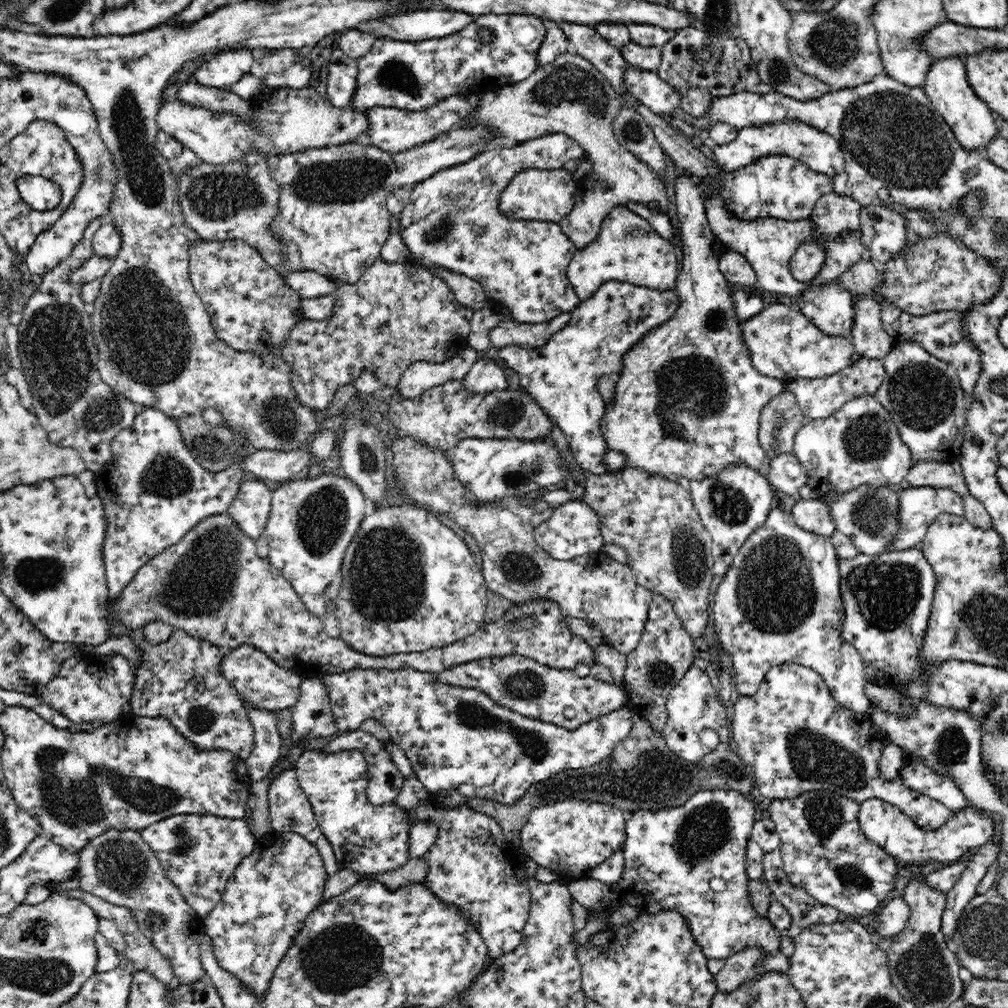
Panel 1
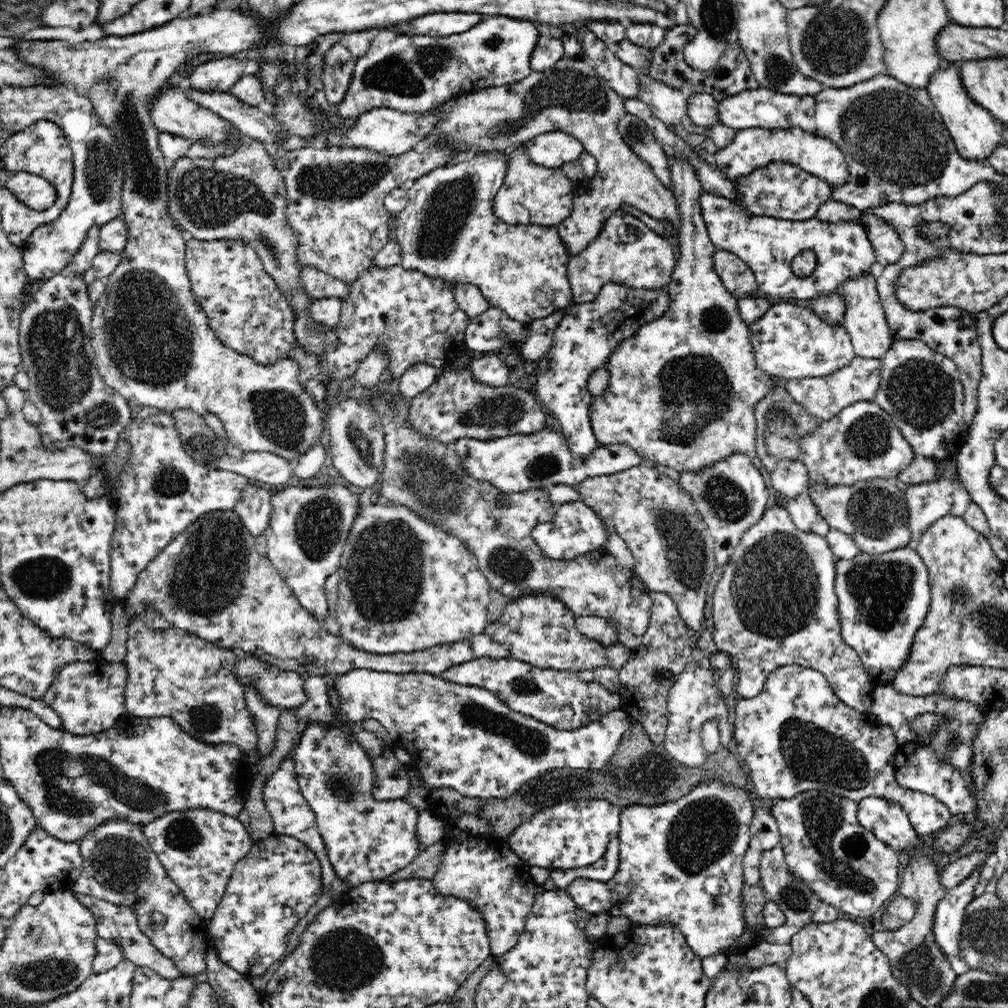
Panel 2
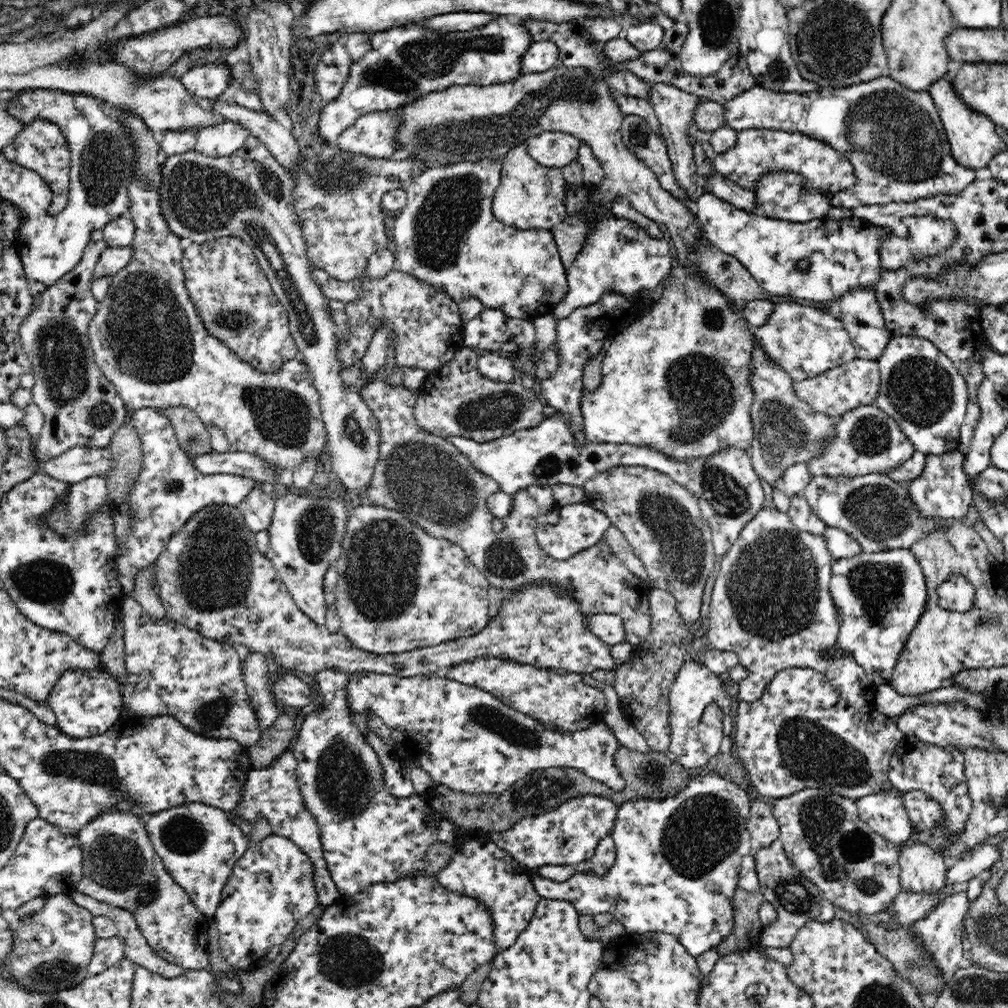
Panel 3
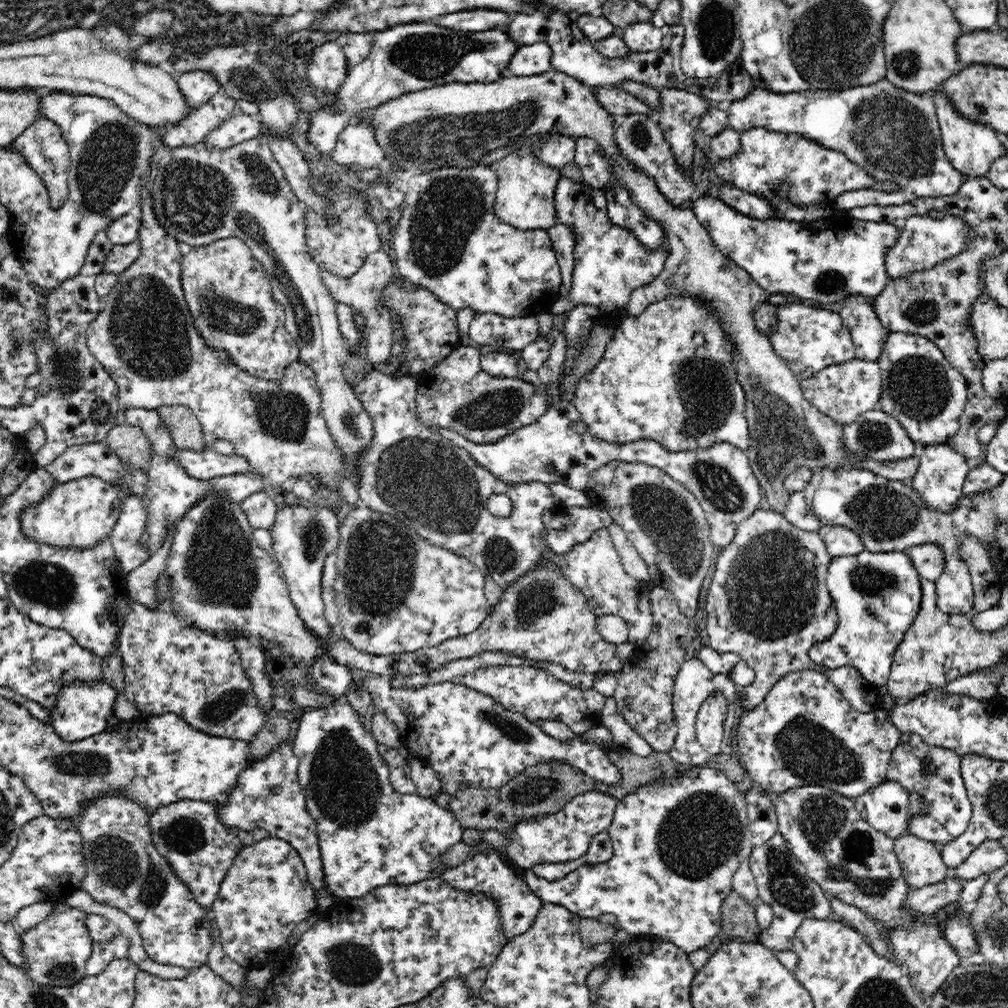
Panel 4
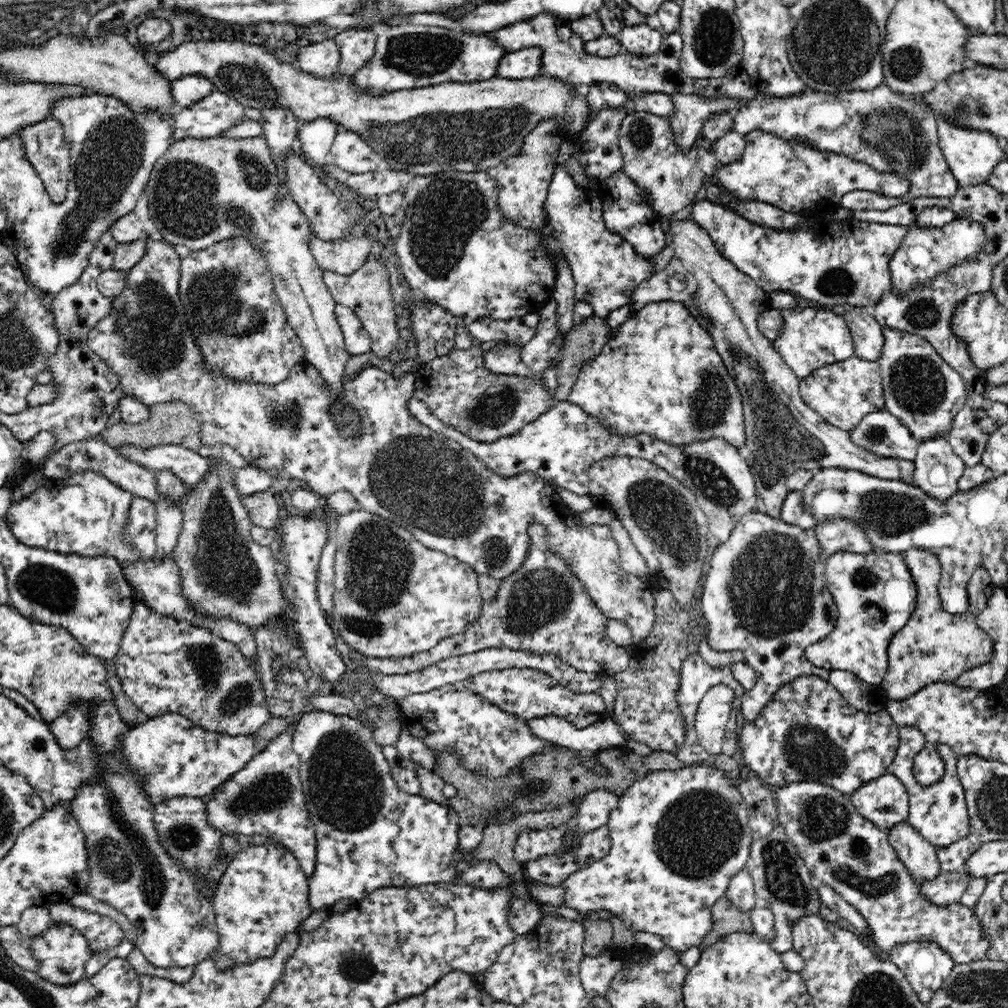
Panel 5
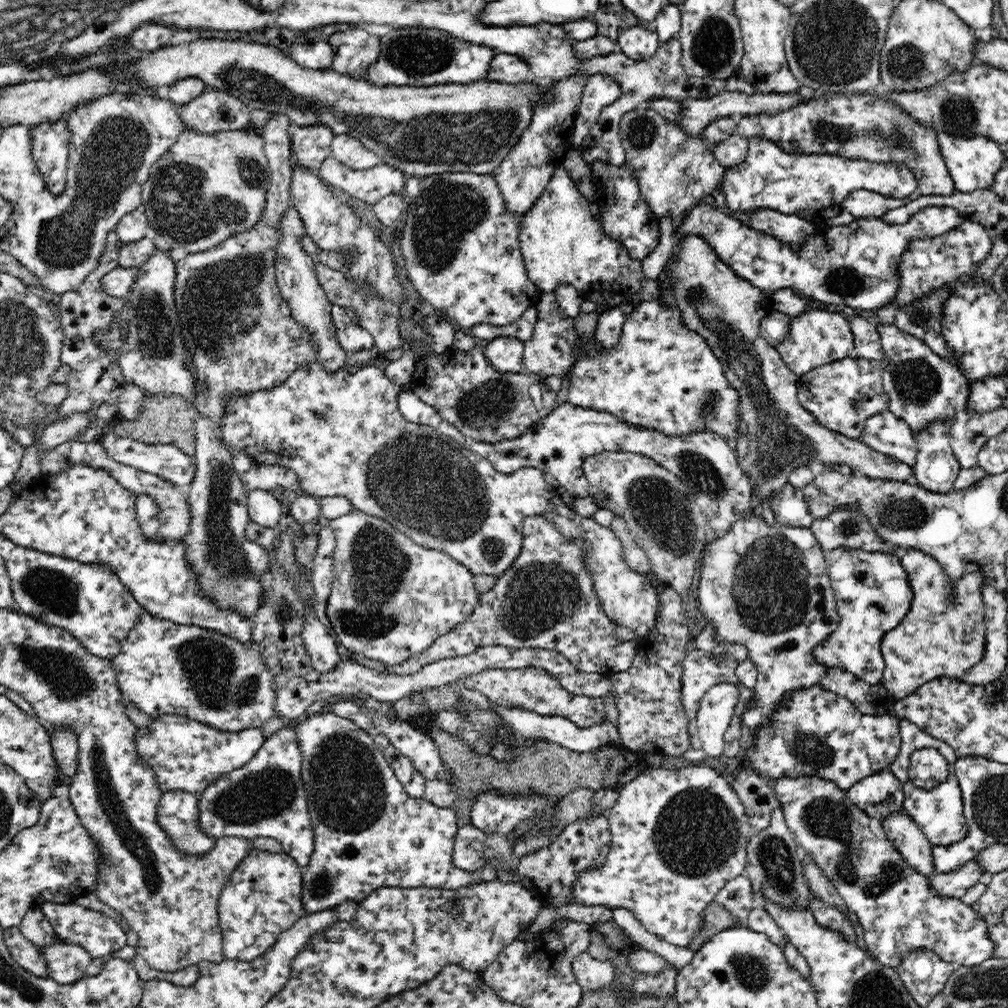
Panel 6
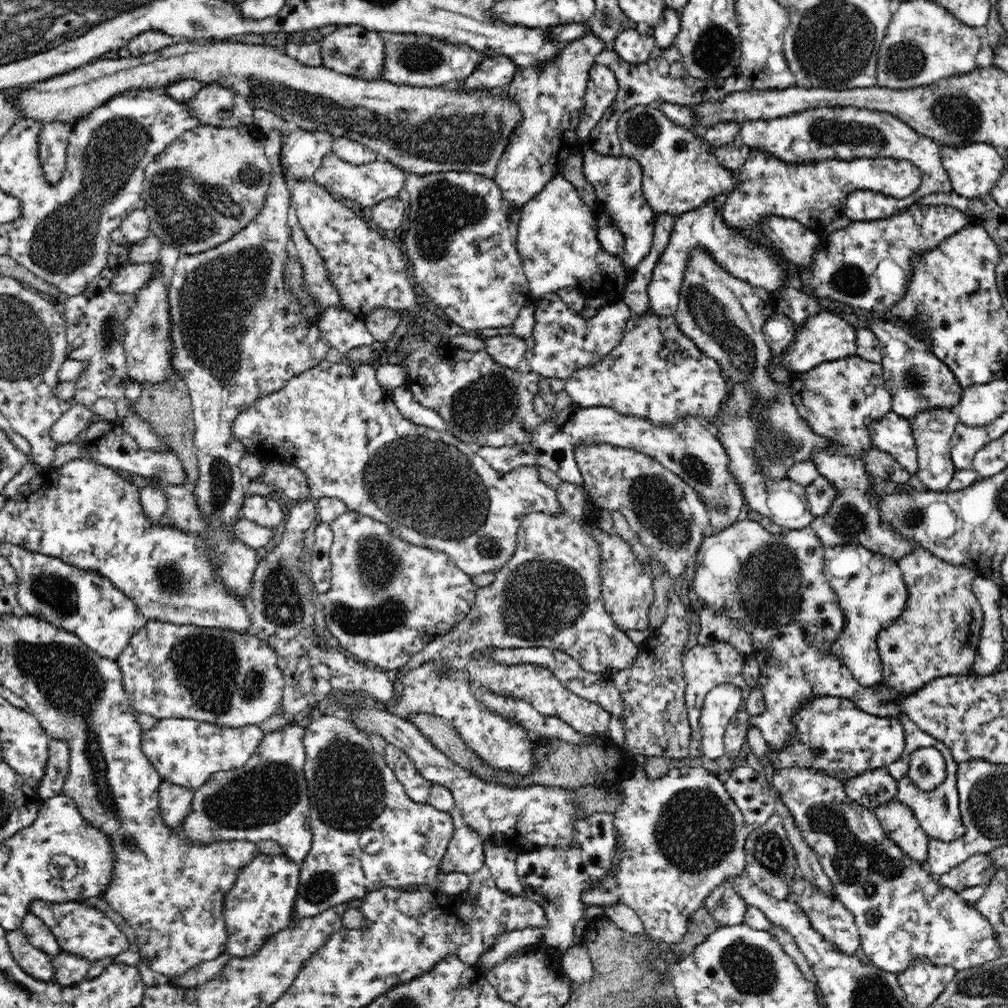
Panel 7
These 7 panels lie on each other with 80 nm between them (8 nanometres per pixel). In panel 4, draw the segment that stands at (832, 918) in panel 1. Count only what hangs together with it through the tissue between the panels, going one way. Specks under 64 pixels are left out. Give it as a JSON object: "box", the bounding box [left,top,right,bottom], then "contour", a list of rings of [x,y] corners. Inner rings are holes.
{"box":[748,830,833,953],"contour":[[[778,830],[770,840],[758,841],[757,847],[748,858],[749,868],[757,884],[758,900],[770,905],[774,913],[772,924],[761,931],[759,942],[764,943],[764,946],[775,953],[791,950],[796,930],[804,919],[833,917],[833,910],[830,908],[830,901],[826,898],[825,892],[808,876],[806,868],[794,856],[787,844],[788,842]]]}

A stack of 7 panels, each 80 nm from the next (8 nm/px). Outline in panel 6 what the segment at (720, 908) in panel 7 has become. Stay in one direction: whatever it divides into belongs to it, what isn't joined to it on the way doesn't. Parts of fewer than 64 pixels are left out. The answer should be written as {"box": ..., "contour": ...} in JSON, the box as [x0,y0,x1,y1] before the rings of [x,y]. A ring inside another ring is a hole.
{"box":[711,874,754,926],"contour":[[[745,874],[729,880],[712,898],[711,904],[722,905],[736,919],[737,924],[747,926],[748,912],[754,908],[752,883]]]}

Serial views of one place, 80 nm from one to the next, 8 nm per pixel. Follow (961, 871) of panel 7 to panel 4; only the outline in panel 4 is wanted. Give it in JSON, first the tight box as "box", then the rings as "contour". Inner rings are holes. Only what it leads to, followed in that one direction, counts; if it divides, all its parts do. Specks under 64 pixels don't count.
{"box":[907,873,964,916],"contour":[[[949,873],[943,882],[922,887],[910,888],[907,896],[907,908],[917,916],[931,916],[946,905],[958,902],[964,881]]]}

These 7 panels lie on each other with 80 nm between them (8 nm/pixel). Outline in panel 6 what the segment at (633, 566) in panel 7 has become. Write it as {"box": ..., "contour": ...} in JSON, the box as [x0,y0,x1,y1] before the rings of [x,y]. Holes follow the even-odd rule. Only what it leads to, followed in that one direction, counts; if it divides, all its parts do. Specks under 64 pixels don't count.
{"box":[221,360,659,636],"contour":[[[316,360],[314,363],[308,363],[305,367],[299,368],[294,374],[291,374],[287,381],[280,386],[276,386],[274,390],[258,391],[257,393],[250,393],[249,395],[234,395],[231,401],[227,402],[227,413],[223,418],[223,429],[221,430],[221,438],[231,448],[238,453],[244,453],[252,457],[259,465],[279,464],[284,468],[293,470],[299,476],[302,490],[317,498],[324,498],[325,496],[345,496],[350,504],[362,513],[366,513],[373,517],[384,519],[390,523],[396,530],[408,535],[416,544],[424,548],[440,550],[449,554],[452,559],[466,567],[468,571],[474,574],[494,574],[498,576],[508,570],[512,566],[515,558],[520,554],[520,546],[522,546],[522,524],[524,518],[532,516],[532,514],[540,514],[544,518],[552,521],[557,525],[557,529],[569,540],[579,538],[580,540],[587,540],[591,542],[591,549],[583,556],[583,564],[587,566],[590,571],[594,591],[598,595],[598,599],[602,602],[606,615],[613,621],[615,625],[620,625],[632,629],[635,636],[650,635],[654,631],[655,622],[657,619],[657,607],[659,606],[659,596],[652,585],[651,580],[646,574],[640,574],[633,568],[630,568],[623,557],[622,541],[614,534],[611,528],[606,528],[598,524],[592,517],[584,517],[579,515],[574,509],[570,509],[568,505],[560,498],[556,488],[550,486],[541,470],[536,468],[524,467],[512,472],[512,474],[504,474],[498,472],[493,468],[490,462],[484,457],[472,452],[468,446],[456,441],[451,436],[443,436],[436,432],[431,426],[416,424],[408,422],[398,410],[396,396],[398,392],[403,389],[408,390],[407,386],[397,386],[392,384],[390,380],[384,375],[383,370],[376,366],[364,365],[361,368],[340,367],[334,372],[328,372],[321,363]]]}

